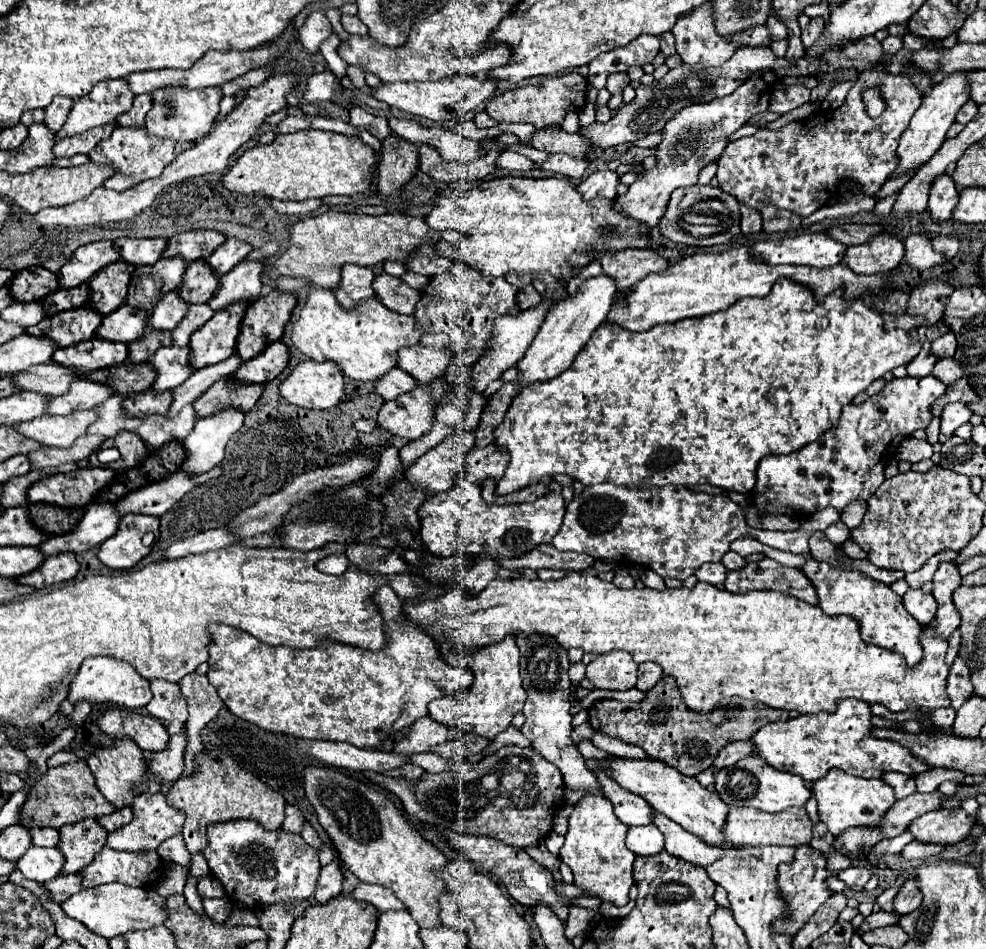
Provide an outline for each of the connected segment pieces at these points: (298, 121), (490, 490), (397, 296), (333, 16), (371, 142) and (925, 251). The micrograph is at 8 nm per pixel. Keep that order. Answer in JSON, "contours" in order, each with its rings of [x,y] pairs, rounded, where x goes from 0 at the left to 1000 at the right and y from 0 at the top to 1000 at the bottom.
{"contours":[[[[292,122],[288,126],[288,135],[282,135],[282,139],[292,141],[292,139],[302,139],[302,137],[312,137],[314,126],[312,124],[302,124],[302,122]]],[[[493,504],[493,506],[489,508],[489,525],[491,525],[491,529],[505,529],[505,527],[507,527],[507,525],[503,523],[501,514],[503,514],[503,506],[501,506],[501,504]]],[[[385,289],[379,293],[377,303],[381,308],[381,314],[396,327],[404,331],[420,333],[422,320],[426,316],[426,308],[410,299],[406,293],[400,293],[396,289]]],[[[335,8],[335,11],[331,11],[331,17],[333,17],[333,21],[335,21],[335,25],[339,27],[339,32],[343,34],[343,38],[345,38],[345,42],[349,44],[349,42],[353,42],[353,34],[349,34],[349,30],[347,30],[347,25],[345,25],[345,17],[347,17],[347,13],[343,11],[343,8]]],[[[363,135],[365,137],[365,145],[373,152],[373,154],[377,154],[379,156],[379,164],[381,164],[381,173],[379,173],[379,177],[377,179],[381,179],[381,175],[383,175],[383,171],[385,171],[385,148],[383,145],[379,145],[377,141],[373,141],[371,137],[367,137],[367,135]]],[[[923,247],[917,251],[917,259],[919,259],[919,276],[921,280],[929,282],[929,285],[939,285],[939,282],[947,282],[947,280],[955,280],[961,276],[959,270],[949,268],[945,263],[945,257],[939,249],[935,247]]]]}

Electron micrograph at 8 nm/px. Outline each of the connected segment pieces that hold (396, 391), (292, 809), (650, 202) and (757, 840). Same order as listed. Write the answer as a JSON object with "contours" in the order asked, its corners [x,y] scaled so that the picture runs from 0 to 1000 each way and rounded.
{"contours":[[[[398,388],[396,392],[391,392],[387,398],[383,398],[379,403],[379,413],[387,419],[387,421],[400,421],[410,413],[416,413],[422,409],[422,400],[418,400],[418,396],[414,396],[410,390],[406,388]]],[[[290,849],[290,862],[288,862],[286,872],[294,875],[294,877],[304,877],[306,868],[308,868],[308,862],[306,862],[304,854],[300,849]]],[[[763,80],[757,84],[744,99],[736,103],[728,103],[714,110],[702,110],[684,120],[677,131],[671,135],[671,148],[665,154],[665,175],[657,177],[647,190],[637,198],[633,207],[625,207],[621,211],[623,221],[633,226],[635,230],[643,230],[653,236],[659,244],[667,238],[667,232],[673,228],[680,204],[692,196],[704,196],[708,192],[708,183],[714,175],[726,171],[734,156],[740,150],[740,143],[753,135],[763,122],[777,118],[781,110],[781,91],[773,80]]],[[[740,851],[738,858],[738,866],[734,870],[734,879],[736,885],[748,891],[779,891],[779,889],[789,889],[789,891],[813,891],[813,889],[822,889],[824,885],[824,864],[819,862],[817,851],[797,851],[793,856],[773,856],[769,851]]]]}

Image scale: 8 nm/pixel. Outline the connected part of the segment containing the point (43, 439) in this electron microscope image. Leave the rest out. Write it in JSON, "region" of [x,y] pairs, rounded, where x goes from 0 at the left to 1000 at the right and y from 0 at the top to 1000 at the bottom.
{"region":[[[95,432],[85,434],[73,434],[69,438],[39,438],[30,445],[16,447],[14,451],[34,466],[43,470],[55,470],[55,472],[69,472],[75,468],[75,464],[83,457],[87,457],[87,451],[97,443]]]}

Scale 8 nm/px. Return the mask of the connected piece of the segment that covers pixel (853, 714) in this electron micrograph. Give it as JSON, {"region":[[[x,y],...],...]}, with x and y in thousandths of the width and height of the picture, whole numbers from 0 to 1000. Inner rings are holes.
{"region":[[[852,738],[846,752],[811,752],[799,757],[797,761],[781,761],[763,776],[763,782],[767,784],[767,795],[783,809],[803,813],[817,824],[836,820],[844,809],[874,820],[892,820],[899,813],[931,818],[943,811],[937,801],[919,792],[915,784],[888,778],[884,773],[886,765],[882,759],[884,750],[880,742],[872,738]]]}

